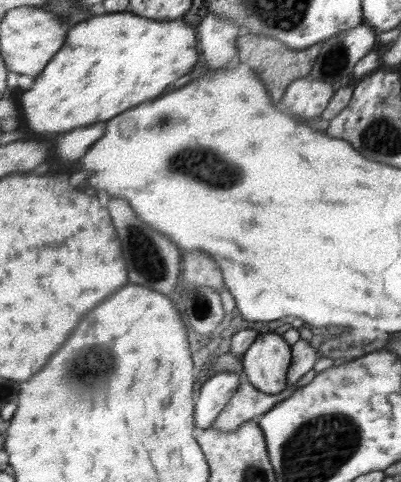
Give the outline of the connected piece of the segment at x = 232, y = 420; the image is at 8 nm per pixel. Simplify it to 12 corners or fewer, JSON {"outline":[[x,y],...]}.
{"outline":[[242,379],[211,426],[235,432],[298,387],[267,394]]}

